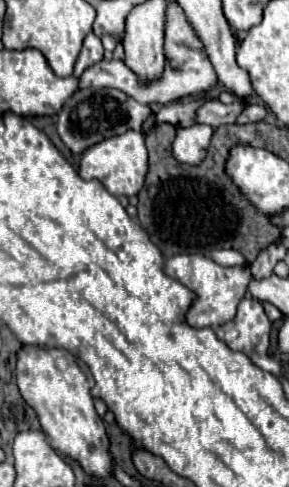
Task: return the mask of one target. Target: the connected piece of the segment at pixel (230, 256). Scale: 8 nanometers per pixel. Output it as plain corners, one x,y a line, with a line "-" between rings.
215,250
211,252
211,258
221,264
221,266
243,266
245,264
245,256
239,250

